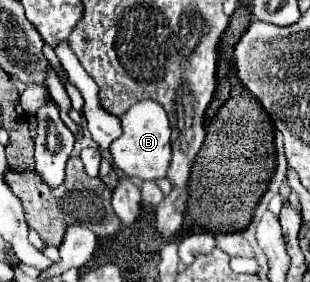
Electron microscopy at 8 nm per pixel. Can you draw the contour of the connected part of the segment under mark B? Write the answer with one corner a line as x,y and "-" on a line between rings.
138,101
130,107
122,117
122,135
110,145
114,165
124,171
126,177
140,177
140,179
162,179
170,167
170,123
166,111
156,101

